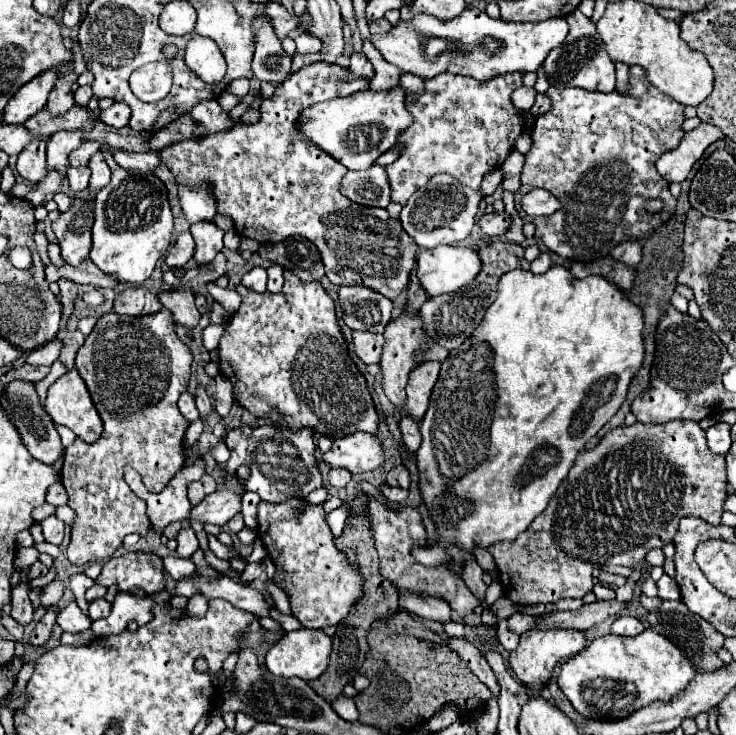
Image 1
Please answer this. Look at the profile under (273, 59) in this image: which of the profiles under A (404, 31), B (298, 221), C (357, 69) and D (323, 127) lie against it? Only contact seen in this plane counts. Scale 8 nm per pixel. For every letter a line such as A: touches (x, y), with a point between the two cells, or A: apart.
A: apart
B: touches (283, 81)
C: apart
D: apart

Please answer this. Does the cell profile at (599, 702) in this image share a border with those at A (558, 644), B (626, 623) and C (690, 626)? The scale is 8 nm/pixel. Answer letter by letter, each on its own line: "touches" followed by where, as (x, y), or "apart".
A: touches (574, 654)
B: touches (627, 635)
C: touches (675, 646)

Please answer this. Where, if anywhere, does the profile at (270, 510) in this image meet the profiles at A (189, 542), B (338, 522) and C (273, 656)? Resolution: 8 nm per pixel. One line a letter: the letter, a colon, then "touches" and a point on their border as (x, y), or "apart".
A: apart
B: touches (329, 526)
C: touches (311, 627)

